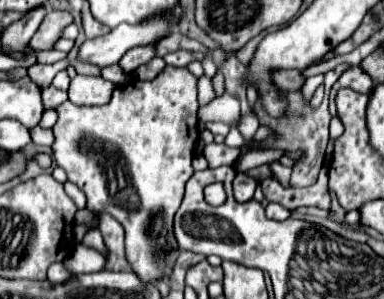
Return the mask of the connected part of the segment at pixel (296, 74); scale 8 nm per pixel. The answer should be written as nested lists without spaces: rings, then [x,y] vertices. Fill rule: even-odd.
[[[279,71],[275,75],[275,81],[277,81],[281,91],[291,91],[293,93],[293,91],[301,91],[301,87],[307,81],[307,77],[303,77],[301,71],[283,71],[283,73]]]

